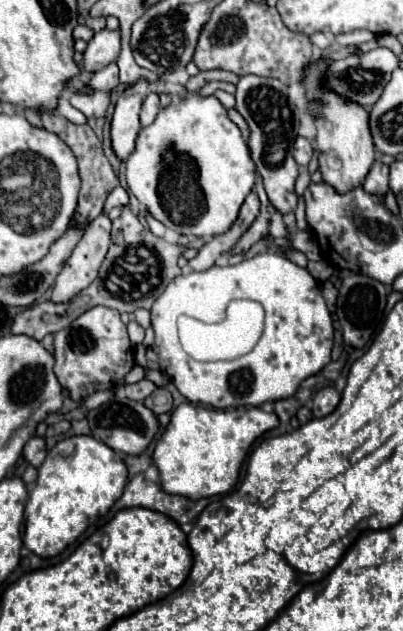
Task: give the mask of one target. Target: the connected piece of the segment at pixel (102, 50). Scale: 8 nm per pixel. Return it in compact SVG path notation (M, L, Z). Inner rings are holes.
M100 30L96 36L88 42L88 48L84 52L84 68L88 72L98 72L104 66L116 62L120 54L120 32L118 30Z

